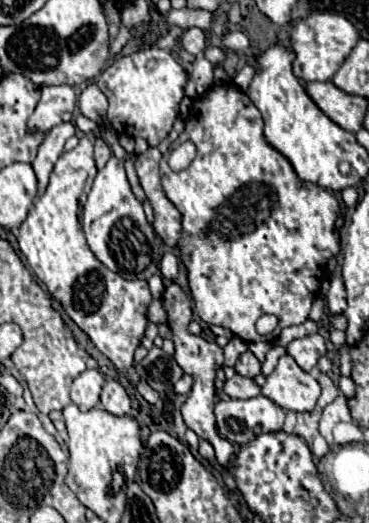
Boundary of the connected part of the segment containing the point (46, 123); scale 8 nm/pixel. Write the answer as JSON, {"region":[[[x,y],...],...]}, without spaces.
{"region":[[[71,85],[41,87],[41,99],[33,117],[29,119],[31,129],[53,129],[55,125],[71,121],[75,109],[75,89]]]}

